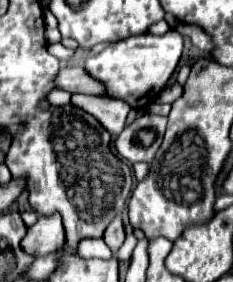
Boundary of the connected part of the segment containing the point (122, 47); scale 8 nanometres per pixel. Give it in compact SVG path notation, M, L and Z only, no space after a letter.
M170 29L160 37L144 33L118 41L98 55L90 55L86 59L86 71L106 85L110 97L124 99L132 109L144 109L144 105L156 101L162 87L168 83L180 61L182 49L184 37L176 29Z

